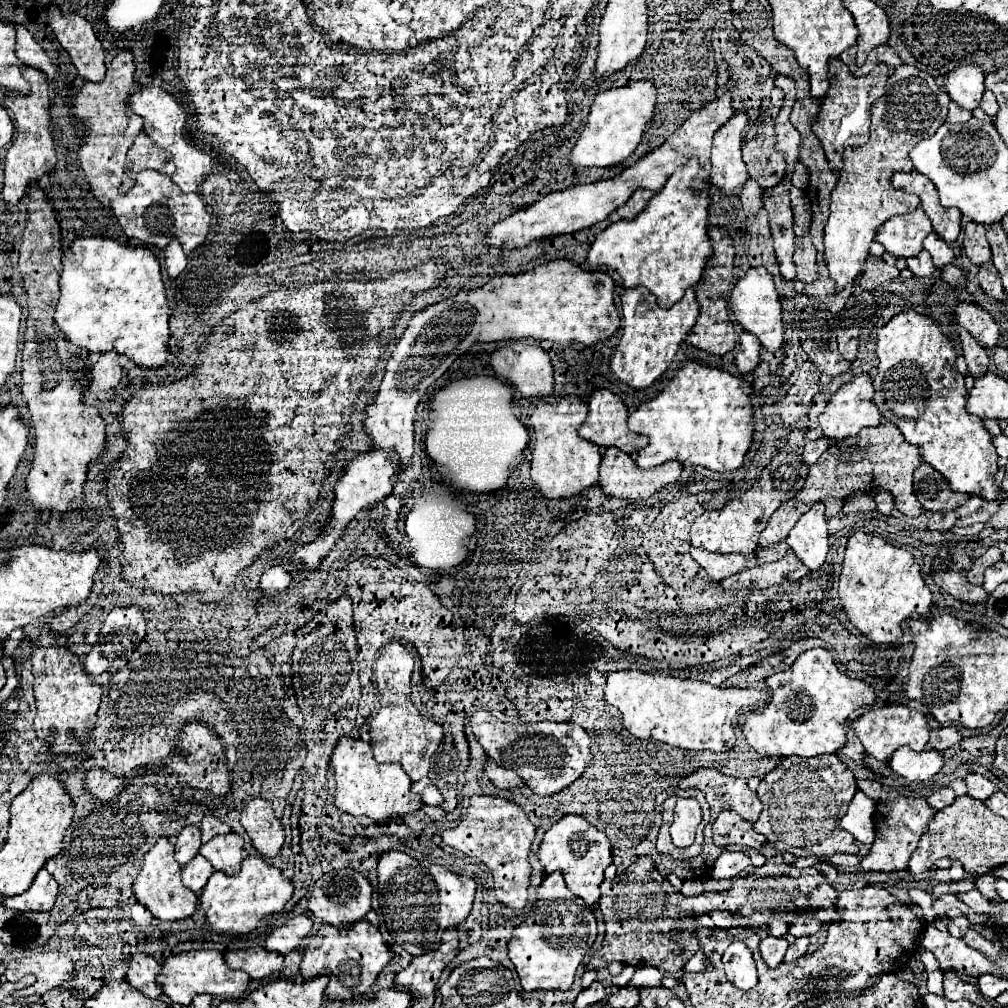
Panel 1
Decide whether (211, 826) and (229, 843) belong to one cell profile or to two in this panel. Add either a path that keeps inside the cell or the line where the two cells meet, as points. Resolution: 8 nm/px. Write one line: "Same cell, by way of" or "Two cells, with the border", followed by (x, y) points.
Two cells, with the border (203, 843), (209, 842), (210, 840), (212, 840), (212, 838), (215, 838), (216, 836), (229, 834), (231, 831)

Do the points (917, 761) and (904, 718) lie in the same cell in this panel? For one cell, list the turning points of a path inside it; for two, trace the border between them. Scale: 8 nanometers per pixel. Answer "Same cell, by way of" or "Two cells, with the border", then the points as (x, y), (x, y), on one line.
Two cells, with the border (888, 761), (892, 754), (902, 746), (909, 746), (916, 752), (922, 752), (922, 750), (928, 748)

